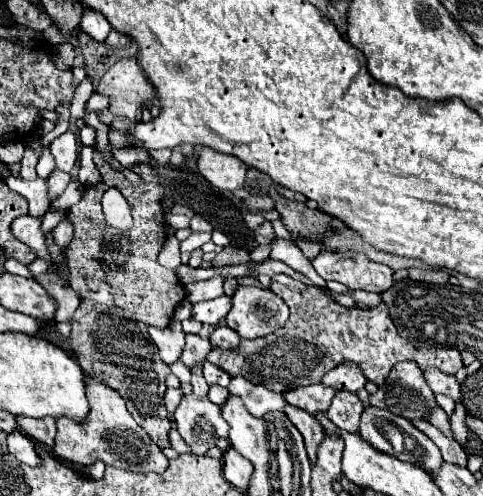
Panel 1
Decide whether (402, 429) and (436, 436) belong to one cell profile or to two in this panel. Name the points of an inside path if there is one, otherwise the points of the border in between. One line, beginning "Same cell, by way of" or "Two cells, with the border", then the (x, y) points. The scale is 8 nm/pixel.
Two cells, with the border (410, 420), (411, 425), (420, 429), (421, 433), (430, 437), (431, 441), (438, 445), (444, 462)

